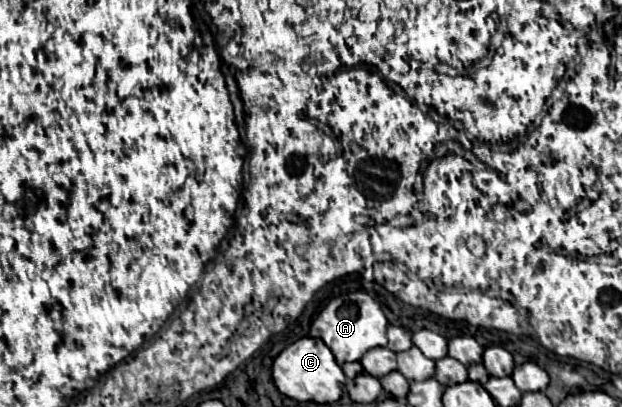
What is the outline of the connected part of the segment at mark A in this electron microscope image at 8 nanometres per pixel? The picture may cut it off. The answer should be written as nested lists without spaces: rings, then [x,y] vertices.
[[[356,291],[332,299],[314,319],[310,335],[322,339],[330,347],[330,351],[334,351],[338,363],[346,363],[346,361],[360,361],[360,357],[374,347],[384,347],[388,343],[386,329],[388,329],[388,319],[382,307],[366,291]]]

